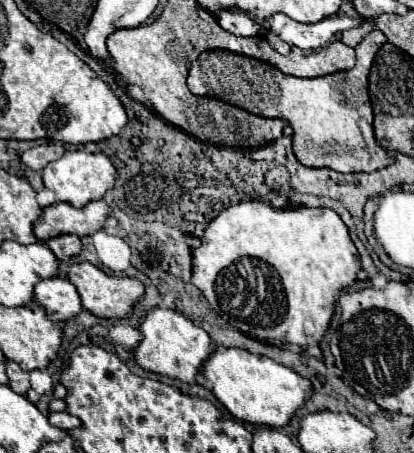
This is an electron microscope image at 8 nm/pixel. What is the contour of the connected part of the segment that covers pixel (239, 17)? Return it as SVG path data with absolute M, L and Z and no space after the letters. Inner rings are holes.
M222 9L216 13L216 19L226 31L240 35L240 37L256 37L256 35L264 37L268 33L262 25L258 25L240 9Z

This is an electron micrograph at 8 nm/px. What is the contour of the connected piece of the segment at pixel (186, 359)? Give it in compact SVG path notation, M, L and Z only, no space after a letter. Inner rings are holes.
M152 307L138 325L138 331L142 335L142 341L134 347L136 363L146 371L154 371L158 375L166 375L186 383L196 383L194 377L198 375L198 367L202 367L202 359L206 359L206 355L214 351L208 333L202 327L196 327L186 315L178 311Z

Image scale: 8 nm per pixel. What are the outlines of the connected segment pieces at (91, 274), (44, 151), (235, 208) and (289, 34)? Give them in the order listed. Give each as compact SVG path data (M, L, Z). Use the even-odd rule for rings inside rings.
M84 261L84 263L76 263L68 267L68 281L78 289L80 299L82 299L82 307L98 317L104 319L124 319L128 317L132 305L136 303L136 299L142 297L144 287L138 279L128 279L128 277L114 277L114 275L106 275L102 269L94 267L92 263Z
M50 141L50 143L42 143L42 145L36 145L36 147L28 149L28 151L24 151L24 153L20 155L20 161L22 161L26 167L34 169L34 171L42 171L50 161L60 159L62 153L64 153L62 143Z
M246 201L246 203L238 203L228 207L226 211L222 211L222 215L218 215L218 219L214 219L214 223L210 223L210 227L206 227L206 233L202 237L202 245L194 251L194 259L192 259L192 283L204 293L204 297L208 299L210 307L224 319L228 321L232 327L236 327L238 331L242 331L244 335L270 343L270 345L290 345L290 347L298 347L298 349L306 349L308 345L316 345L324 333L330 327L330 319L334 315L334 305L336 299L340 297L340 293L344 289L348 289L350 285L354 285L356 281L356 273L360 271L360 257L358 251L348 235L348 229L344 225L344 221L332 211L332 209L308 209L308 207L298 207L298 209L274 209L270 205L258 203L258 201Z
M276 13L268 19L266 25L268 25L270 33L278 35L288 45L294 45L304 51L314 51L314 49L326 47L334 33L360 25L362 21L364 21L362 17L328 17L318 23L304 25L304 23L292 21L288 15Z

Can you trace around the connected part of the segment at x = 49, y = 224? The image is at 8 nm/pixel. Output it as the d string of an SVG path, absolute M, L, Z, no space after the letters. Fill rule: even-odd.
M104 199L90 201L82 209L70 207L68 203L54 203L46 207L38 223L34 223L34 235L38 237L38 241L48 241L66 233L88 237L98 229L104 229L110 213L112 211Z

